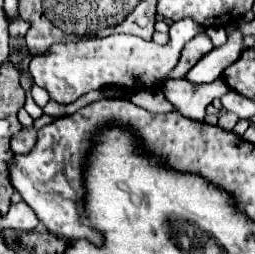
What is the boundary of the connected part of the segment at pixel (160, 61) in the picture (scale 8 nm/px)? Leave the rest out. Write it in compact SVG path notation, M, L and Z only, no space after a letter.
M191 18L173 22L169 28L169 42L159 46L155 42L141 40L139 36L129 34L111 34L107 38L81 38L77 42L53 44L45 54L33 56L29 62L29 72L37 86L45 88L51 100L69 104L79 96L101 90L105 86L121 86L127 90L151 90L169 76L177 66L183 46L201 32L201 26Z

